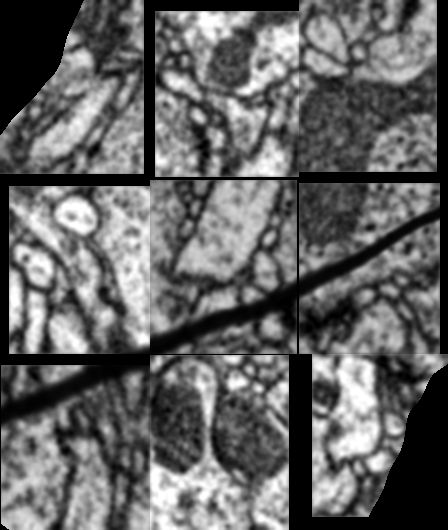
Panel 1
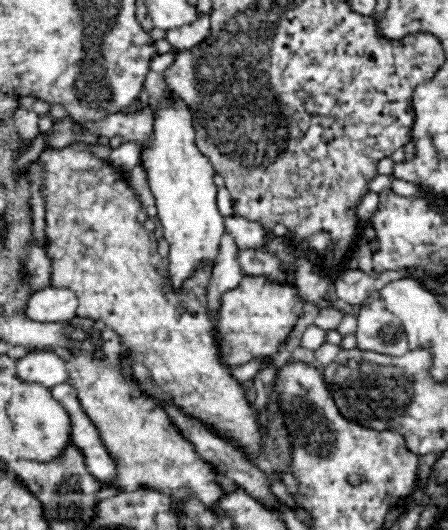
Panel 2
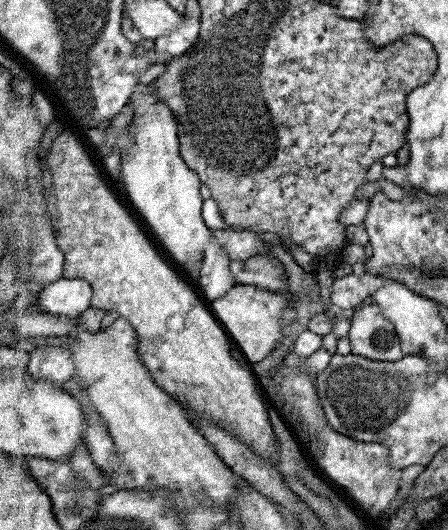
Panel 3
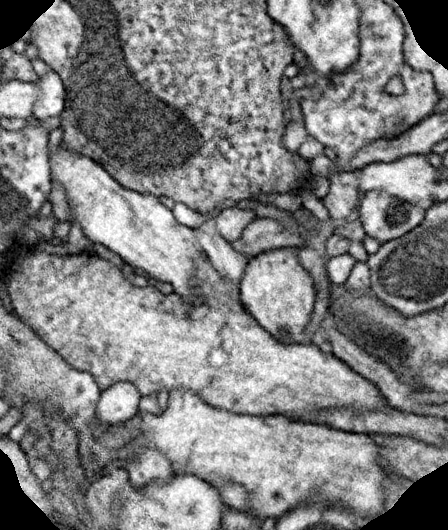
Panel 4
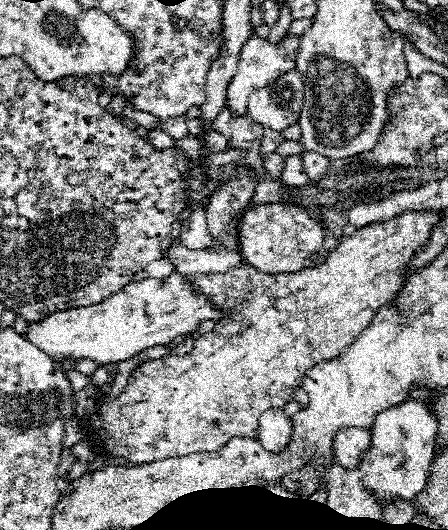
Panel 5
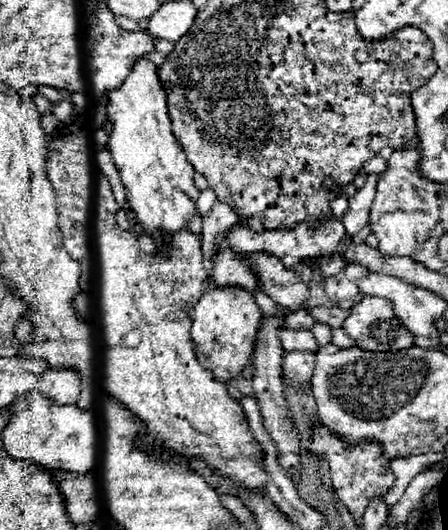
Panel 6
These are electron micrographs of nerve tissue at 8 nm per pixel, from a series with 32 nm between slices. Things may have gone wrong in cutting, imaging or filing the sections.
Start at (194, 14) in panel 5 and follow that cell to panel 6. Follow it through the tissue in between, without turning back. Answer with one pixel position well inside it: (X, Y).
(445, 227)

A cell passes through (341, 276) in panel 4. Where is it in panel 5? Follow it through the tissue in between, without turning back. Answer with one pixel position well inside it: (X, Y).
(295, 175)

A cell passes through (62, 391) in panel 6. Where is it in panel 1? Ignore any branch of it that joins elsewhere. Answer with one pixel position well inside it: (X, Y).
(38, 266)

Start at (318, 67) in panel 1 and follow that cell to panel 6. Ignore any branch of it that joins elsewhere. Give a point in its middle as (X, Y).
(174, 18)

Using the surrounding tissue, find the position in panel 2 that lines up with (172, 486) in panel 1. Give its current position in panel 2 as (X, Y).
(337, 474)

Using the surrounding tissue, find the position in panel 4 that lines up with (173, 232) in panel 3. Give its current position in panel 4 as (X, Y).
(168, 249)

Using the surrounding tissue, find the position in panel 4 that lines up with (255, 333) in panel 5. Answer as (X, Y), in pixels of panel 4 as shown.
(187, 330)

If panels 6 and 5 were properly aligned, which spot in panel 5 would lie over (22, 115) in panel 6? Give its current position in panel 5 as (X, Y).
(86, 490)

